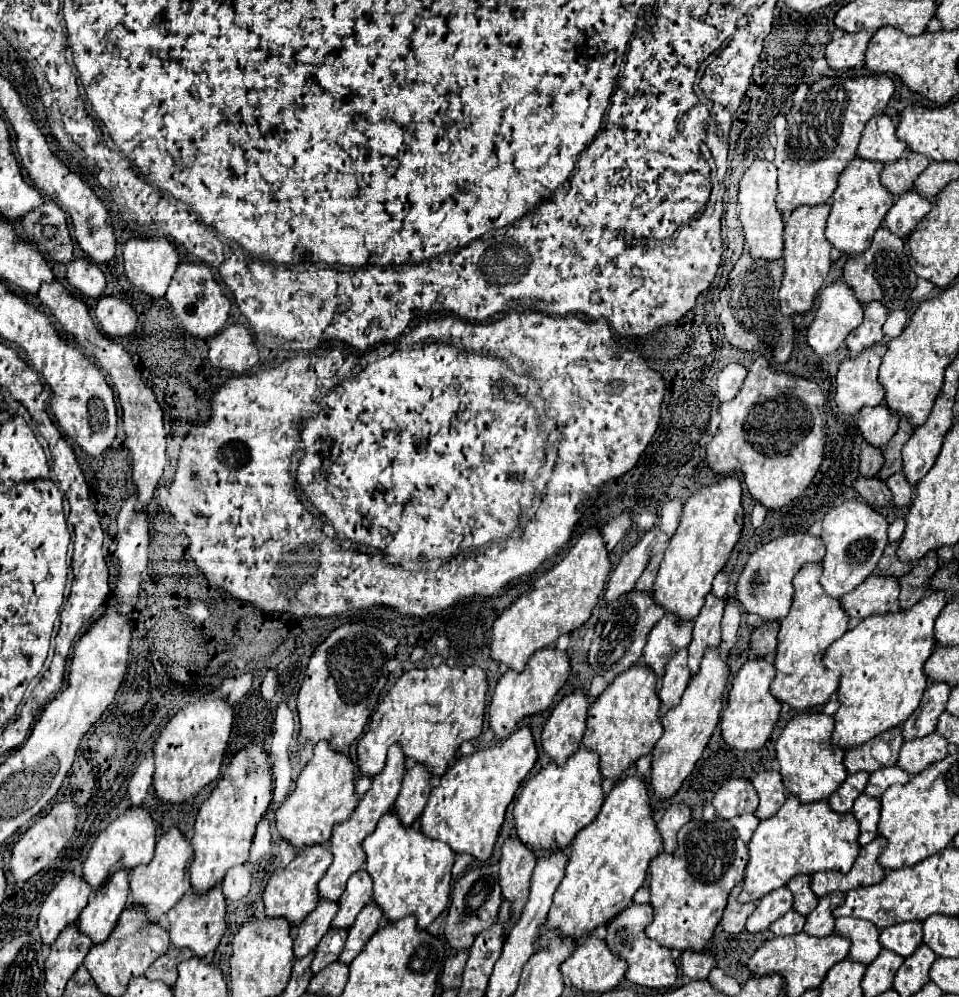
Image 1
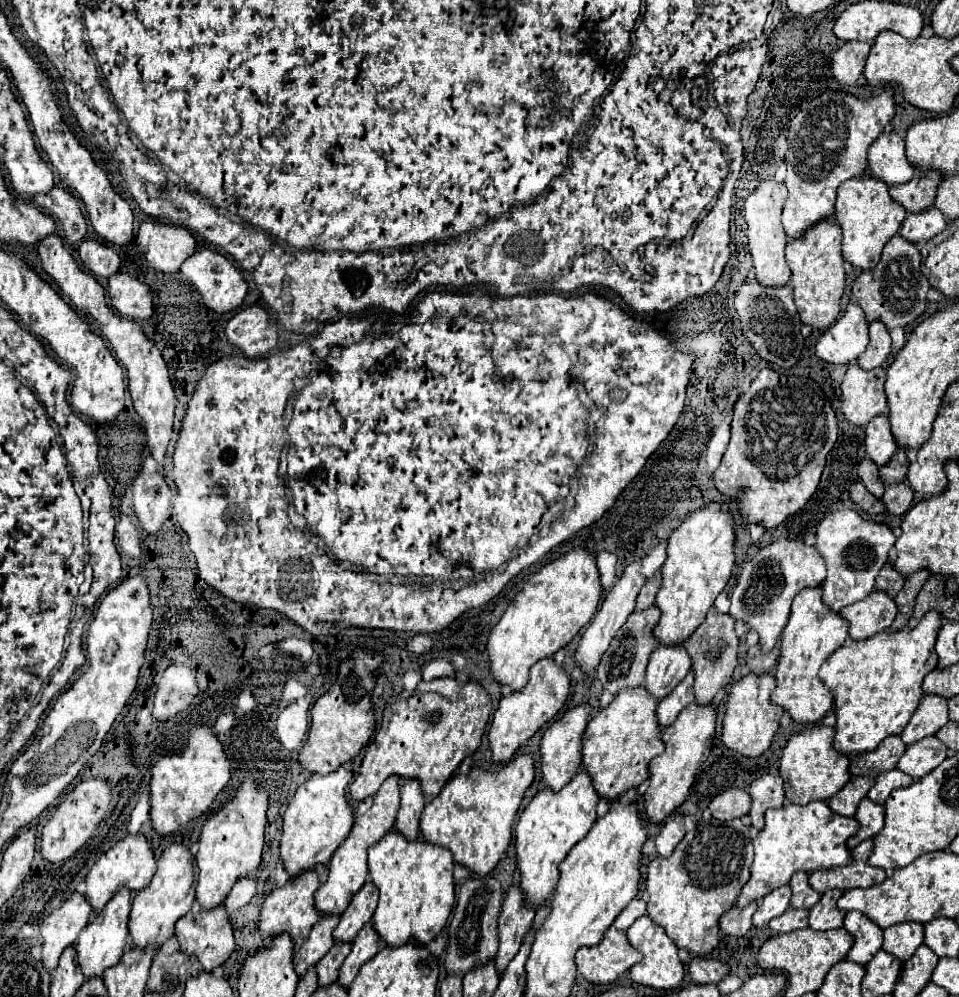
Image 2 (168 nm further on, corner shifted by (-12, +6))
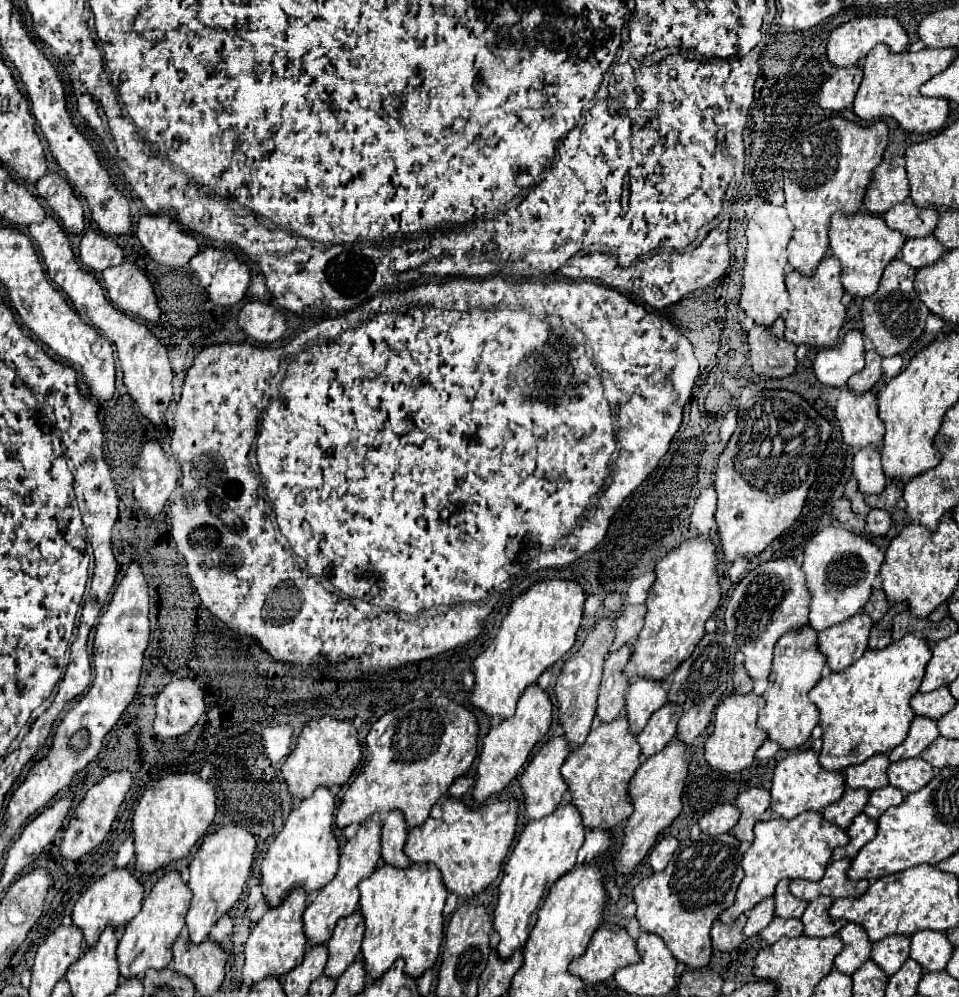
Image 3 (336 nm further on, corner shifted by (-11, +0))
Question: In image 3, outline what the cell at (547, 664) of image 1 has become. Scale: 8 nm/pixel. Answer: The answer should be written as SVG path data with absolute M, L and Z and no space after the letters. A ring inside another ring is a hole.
M536 684L528 686L524 694L518 700L516 714L508 720L502 720L496 728L488 732L484 738L484 746L480 752L480 762L476 768L476 784L474 784L474 804L482 804L492 794L500 792L508 786L508 782L516 776L516 772L522 768L526 758L530 756L532 748L546 736L552 720L552 704L544 690L540 690Z

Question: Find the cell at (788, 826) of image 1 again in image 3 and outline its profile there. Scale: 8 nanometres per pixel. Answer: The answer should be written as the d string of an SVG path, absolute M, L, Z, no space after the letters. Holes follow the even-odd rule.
M802 812L794 816L792 820L786 818L774 818L768 822L758 822L754 826L754 842L748 848L748 852L742 858L744 868L744 880L738 886L734 904L718 916L718 920L730 924L740 914L752 910L758 902L766 900L774 894L776 884L782 878L804 878L804 880L820 880L826 872L826 866L830 864L832 850L836 846L846 846L848 834L840 830L838 826L826 822L820 812Z

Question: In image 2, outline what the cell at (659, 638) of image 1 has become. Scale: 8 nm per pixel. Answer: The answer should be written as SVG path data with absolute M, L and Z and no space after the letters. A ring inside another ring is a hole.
M659 644L647 664L645 688L655 698L663 698L685 678L689 668L691 668L691 656L685 644L677 646Z

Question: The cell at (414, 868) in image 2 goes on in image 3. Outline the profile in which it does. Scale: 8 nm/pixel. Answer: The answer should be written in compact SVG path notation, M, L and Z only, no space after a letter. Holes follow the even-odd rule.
M380 864L370 878L358 884L360 890L360 912L366 922L364 940L362 940L362 962L364 970L372 980L378 980L398 958L406 962L404 970L410 978L418 978L426 970L430 970L440 954L442 944L442 930L444 930L444 918L442 908L446 902L446 886L440 878L440 872L436 866L430 864L410 864L406 870L398 870L394 866Z

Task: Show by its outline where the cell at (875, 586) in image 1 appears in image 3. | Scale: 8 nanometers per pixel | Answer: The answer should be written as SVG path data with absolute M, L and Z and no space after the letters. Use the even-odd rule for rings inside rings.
M860 612L842 624L818 632L818 650L826 656L826 664L832 672L842 672L866 652L872 626L870 616Z

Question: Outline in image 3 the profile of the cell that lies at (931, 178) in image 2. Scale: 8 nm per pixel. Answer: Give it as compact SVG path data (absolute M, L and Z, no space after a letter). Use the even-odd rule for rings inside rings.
M912 200L890 208L884 214L884 222L904 234L906 238L922 238L930 236L938 224L938 210L936 208L918 208Z

